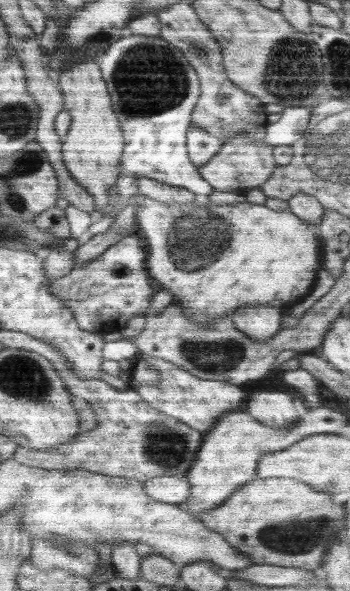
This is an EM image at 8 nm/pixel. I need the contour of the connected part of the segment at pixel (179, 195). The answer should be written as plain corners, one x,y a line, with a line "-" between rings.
135,176
138,182
139,194
146,195
162,204
192,204
195,194
182,187
175,187
165,182
158,182
143,176

